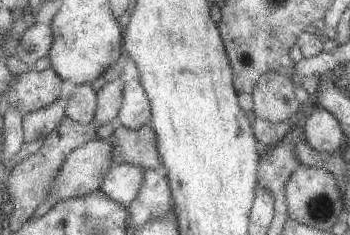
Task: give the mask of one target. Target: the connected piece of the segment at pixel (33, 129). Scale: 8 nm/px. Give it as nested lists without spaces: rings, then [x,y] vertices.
[[[57,98],[47,108],[29,112],[23,116],[23,140],[33,142],[41,134],[49,134],[59,126],[59,122],[65,118],[65,98]]]

